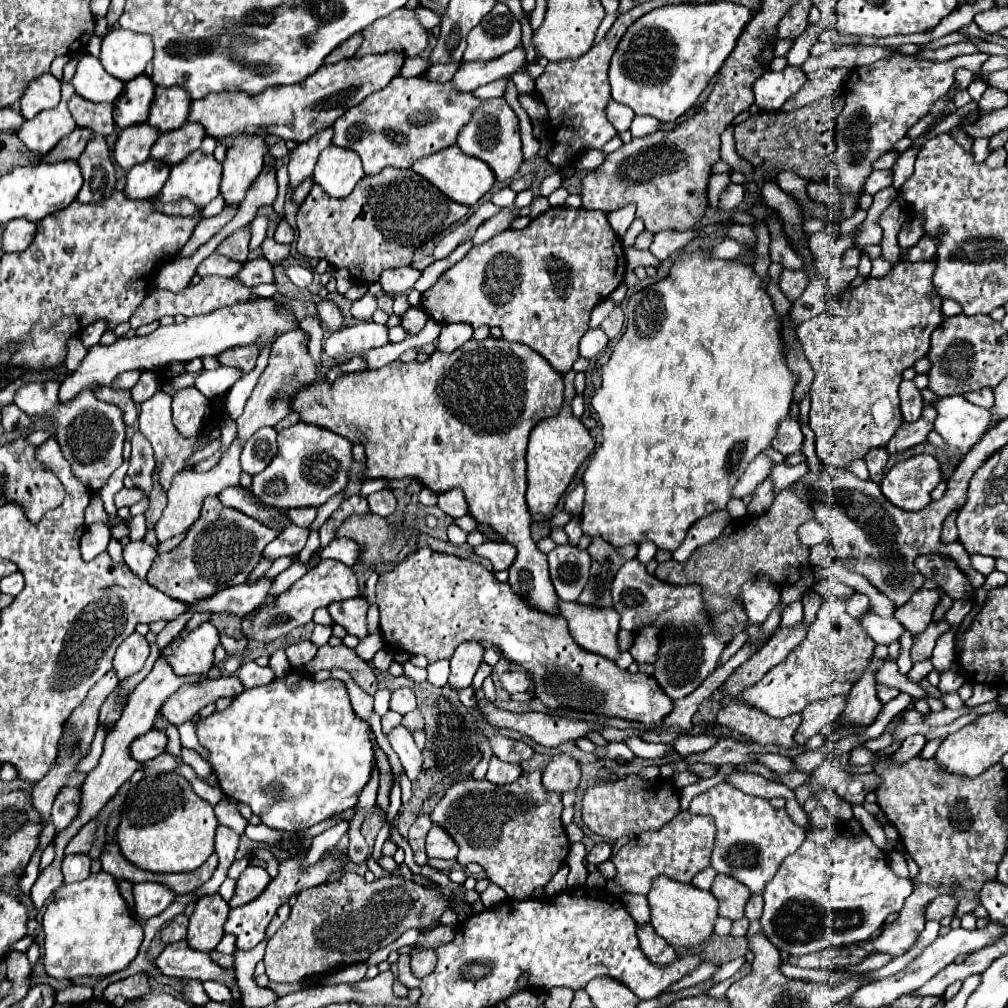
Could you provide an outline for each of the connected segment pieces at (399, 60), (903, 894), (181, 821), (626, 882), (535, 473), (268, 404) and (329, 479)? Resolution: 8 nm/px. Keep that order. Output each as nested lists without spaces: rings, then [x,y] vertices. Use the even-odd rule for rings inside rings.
[[[375,54],[375,56],[365,56],[365,58],[349,58],[349,60],[341,60],[337,64],[325,64],[321,66],[321,70],[317,70],[317,74],[311,74],[305,82],[299,82],[297,86],[271,86],[269,90],[263,90],[257,96],[249,96],[249,94],[241,94],[241,92],[225,92],[225,94],[209,94],[207,98],[201,100],[193,100],[191,102],[191,110],[189,110],[189,122],[199,122],[203,124],[205,132],[209,136],[215,136],[219,142],[223,142],[225,146],[231,146],[233,138],[247,132],[247,134],[273,134],[277,138],[283,140],[295,140],[297,144],[313,138],[313,134],[333,126],[333,122],[345,114],[345,110],[357,106],[361,100],[365,100],[369,94],[379,92],[381,88],[385,88],[395,76],[399,76],[403,64],[405,64],[405,54]]]
[[[813,828],[807,832],[807,838],[799,850],[783,860],[777,876],[765,886],[761,930],[771,944],[789,952],[791,956],[811,954],[831,946],[847,946],[857,940],[867,940],[891,912],[899,912],[905,906],[911,892],[913,882],[893,874],[893,870],[887,866],[883,850],[879,850],[867,834],[855,836],[851,830],[835,832],[829,828]]]
[[[163,772],[145,776],[129,788],[117,826],[117,844],[123,856],[141,870],[193,872],[215,852],[215,828],[213,806],[193,792],[191,782],[177,772]]]
[[[679,812],[673,822],[667,822],[661,830],[653,830],[633,838],[625,844],[613,858],[617,868],[615,882],[631,894],[647,894],[651,880],[659,874],[665,874],[679,882],[691,882],[691,878],[709,866],[709,856],[713,848],[713,818],[695,816],[689,812]]]
[[[569,370],[563,380],[565,380],[565,402],[563,408],[557,416],[541,420],[533,430],[527,446],[527,506],[531,514],[543,514],[549,516],[567,486],[571,484],[577,468],[583,464],[583,460],[593,452],[595,440],[591,438],[589,430],[583,426],[579,418],[573,416],[571,412],[571,402],[575,396],[575,386],[573,386],[575,372]]]
[[[293,330],[283,334],[279,340],[275,340],[273,348],[271,348],[271,356],[269,356],[269,366],[265,368],[265,372],[261,374],[253,394],[249,396],[243,414],[237,418],[237,438],[241,438],[241,444],[247,442],[253,432],[257,432],[263,426],[275,426],[279,420],[283,420],[291,410],[289,410],[289,402],[293,398],[293,394],[301,388],[307,386],[311,382],[315,382],[315,362],[311,360],[307,346],[303,344],[305,334],[301,330]]]
[[[299,422],[291,428],[285,428],[277,436],[279,452],[271,464],[257,476],[253,476],[251,492],[267,506],[289,510],[305,506],[321,506],[331,496],[345,490],[349,482],[349,470],[353,464],[351,448],[353,444],[337,436],[327,428]]]

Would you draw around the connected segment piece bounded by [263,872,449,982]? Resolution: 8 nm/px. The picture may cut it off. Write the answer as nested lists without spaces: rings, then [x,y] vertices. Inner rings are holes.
[[[345,872],[341,880],[303,890],[297,896],[297,902],[291,906],[289,918],[275,932],[275,936],[269,938],[267,942],[265,958],[263,958],[267,976],[273,982],[297,982],[297,980],[311,978],[311,976],[325,976],[347,964],[363,962],[369,954],[395,942],[405,930],[425,928],[431,922],[439,920],[447,906],[449,906],[449,898],[443,896],[439,890],[423,888],[415,882],[405,882],[401,876],[383,878],[383,880],[375,880],[367,884],[363,876]]]

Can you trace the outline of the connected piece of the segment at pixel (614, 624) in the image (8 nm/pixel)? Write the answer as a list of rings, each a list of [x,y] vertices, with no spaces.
[[[579,602],[559,604],[561,616],[569,622],[569,632],[579,646],[585,650],[615,660],[617,650],[617,632],[619,632],[619,614],[615,608],[597,610],[597,606],[579,606]]]

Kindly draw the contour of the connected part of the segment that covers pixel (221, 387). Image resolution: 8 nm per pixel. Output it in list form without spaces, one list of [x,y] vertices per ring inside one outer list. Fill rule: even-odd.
[[[221,366],[217,370],[205,370],[197,378],[195,388],[207,398],[213,398],[225,394],[239,378],[241,378],[241,370],[233,370],[233,366]]]

